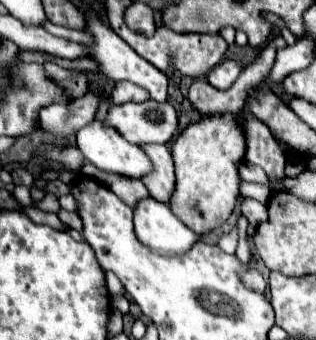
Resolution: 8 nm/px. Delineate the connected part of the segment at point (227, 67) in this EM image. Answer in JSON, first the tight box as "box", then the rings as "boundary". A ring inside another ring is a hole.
{"box":[208,59,244,89],"boundary":[[[224,59],[222,63],[218,63],[210,73],[208,73],[208,83],[212,83],[216,89],[228,89],[232,87],[232,83],[238,79],[238,75],[242,73],[244,65],[240,61],[234,59]]]}

